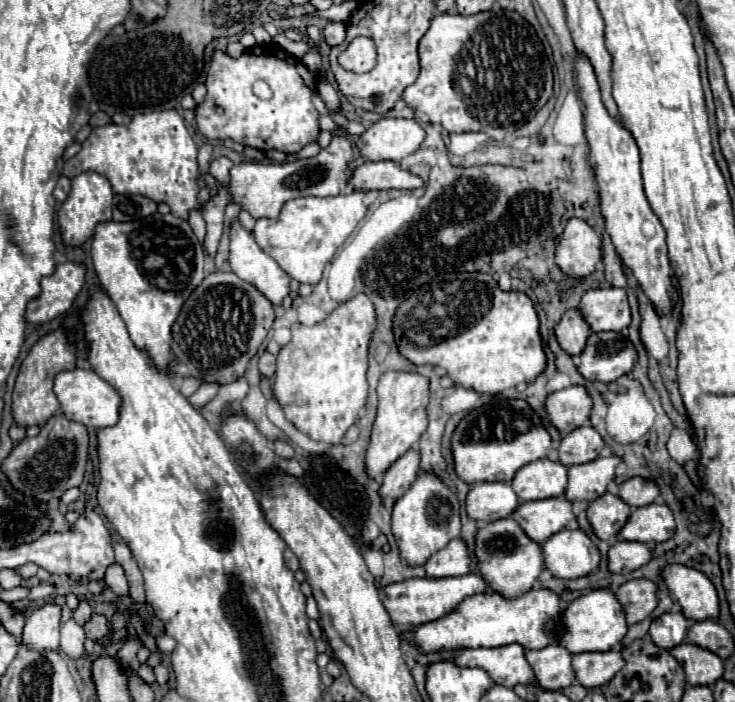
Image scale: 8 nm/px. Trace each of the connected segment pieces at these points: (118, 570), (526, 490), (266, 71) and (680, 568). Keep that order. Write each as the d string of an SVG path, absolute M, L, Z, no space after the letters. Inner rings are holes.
M113 562L107 570L105 570L105 576L103 576L103 584L115 592L115 594L121 594L125 596L127 594L127 580L125 580L125 572L123 572L123 566Z
M541 458L529 466L523 466L511 486L523 502L563 496L567 488L567 468L561 462Z
M275 42L257 44L257 46L249 48L247 52L243 52L239 58L231 58L223 50L215 50L213 60L211 60L211 68L207 72L207 82L205 82L207 84L207 96L205 96L205 102L201 106L197 106L199 132L209 140L231 138L235 142L241 142L243 146L251 146L251 148L257 148L263 152L279 150L285 154L297 154L303 146L317 142L317 136L321 130L319 128L319 112L311 104L311 94L315 94L315 88L317 88L321 78L323 78L323 72L307 68L301 60L289 56ZM255 80L265 80L269 84L269 88L273 90L271 100L259 100L253 94L251 86ZM215 106L221 106L223 114L217 114Z
M671 564L663 570L663 578L673 602L681 606L685 618L699 622L719 616L717 590L703 572L683 564Z

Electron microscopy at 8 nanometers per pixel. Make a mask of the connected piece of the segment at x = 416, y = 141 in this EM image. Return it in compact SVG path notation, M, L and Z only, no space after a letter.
M381 118L361 134L357 148L371 160L395 160L401 162L405 156L415 152L425 140L425 130L417 120L405 118Z

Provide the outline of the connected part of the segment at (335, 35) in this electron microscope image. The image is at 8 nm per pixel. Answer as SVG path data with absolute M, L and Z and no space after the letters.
M329 20L325 30L323 30L323 38L329 46L337 46L345 40L345 24L343 22L333 22Z

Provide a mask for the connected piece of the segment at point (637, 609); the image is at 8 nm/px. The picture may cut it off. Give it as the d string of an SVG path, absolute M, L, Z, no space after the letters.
M647 578L629 580L623 586L619 586L619 590L615 594L617 594L619 602L625 606L629 624L637 624L637 622L649 618L651 612L659 604L657 584Z

